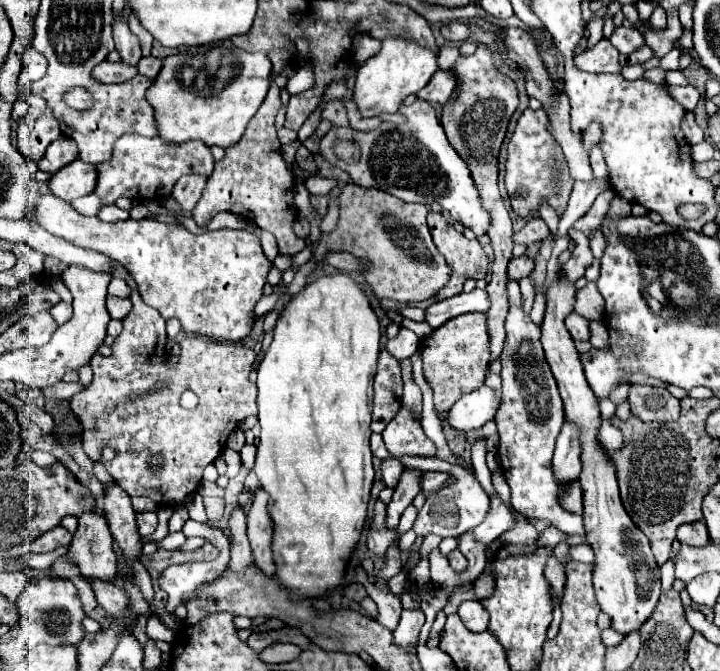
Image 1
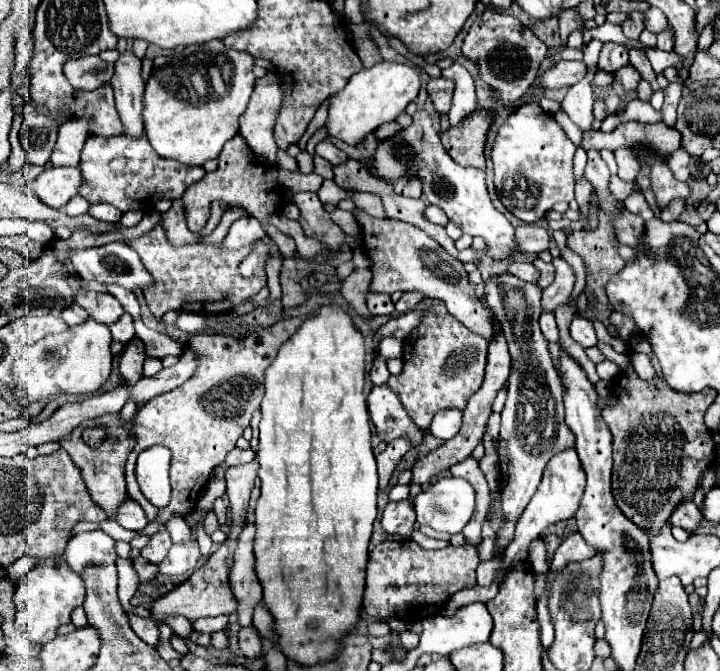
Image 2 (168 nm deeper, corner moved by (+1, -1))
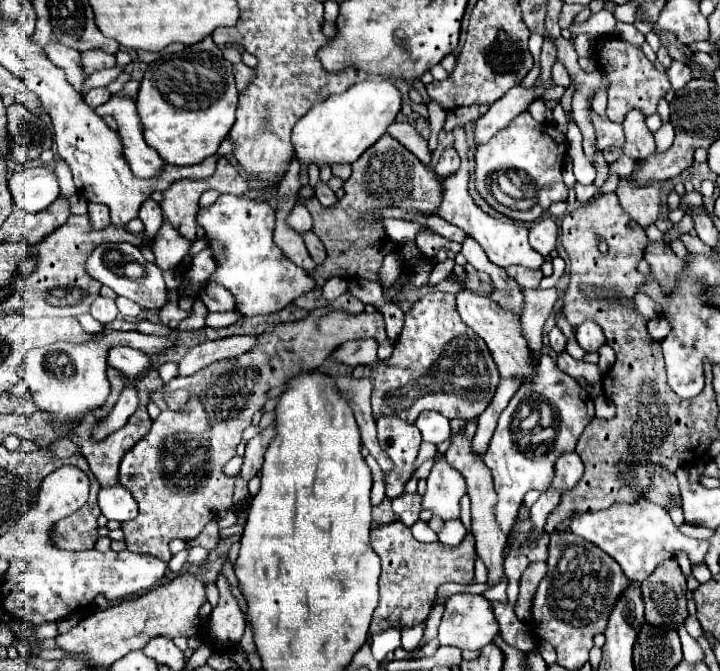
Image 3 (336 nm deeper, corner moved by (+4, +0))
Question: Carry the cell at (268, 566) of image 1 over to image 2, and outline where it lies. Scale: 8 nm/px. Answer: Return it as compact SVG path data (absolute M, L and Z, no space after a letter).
M248 524L240 536L238 536L238 546L234 552L234 562L230 566L228 582L232 588L232 594L238 602L238 624L240 626L250 626L252 624L252 610L256 604L262 602L262 586L254 574L254 524Z

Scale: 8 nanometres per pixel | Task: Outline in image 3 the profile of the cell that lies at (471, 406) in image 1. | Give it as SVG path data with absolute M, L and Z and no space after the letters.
M423 411L417 417L417 427L423 435L423 441L439 445L445 439L449 439L451 429L449 429L449 419L443 417L439 411Z

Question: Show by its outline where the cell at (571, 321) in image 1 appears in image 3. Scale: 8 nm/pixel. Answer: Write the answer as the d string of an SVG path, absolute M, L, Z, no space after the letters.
M583 321L579 327L575 327L575 339L589 353L597 351L605 343L601 327L593 321Z

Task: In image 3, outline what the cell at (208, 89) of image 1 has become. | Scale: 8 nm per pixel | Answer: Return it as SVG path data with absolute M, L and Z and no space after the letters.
M205 37L203 41L185 47L179 53L167 53L149 63L145 77L137 93L137 107L143 123L143 135L149 147L153 147L165 163L171 165L195 165L217 153L219 143L227 137L235 123L235 109L239 91L235 87L233 63L223 57L223 51Z

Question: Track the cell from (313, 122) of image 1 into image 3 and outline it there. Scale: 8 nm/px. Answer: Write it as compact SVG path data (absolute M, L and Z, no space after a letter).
M317 181L317 185L315 185L315 197L319 199L319 203L323 207L333 207L337 203L335 193L331 191L331 187L325 181Z

